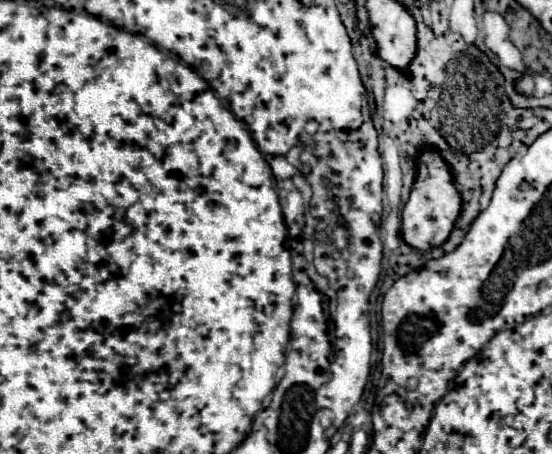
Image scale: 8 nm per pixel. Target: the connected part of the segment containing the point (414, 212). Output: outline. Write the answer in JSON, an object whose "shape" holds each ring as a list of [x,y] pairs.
{"shape":[[[427,149],[421,153],[421,157],[417,159],[419,165],[419,173],[417,173],[417,181],[413,185],[411,197],[403,209],[403,239],[421,251],[433,249],[441,243],[445,243],[445,239],[449,237],[453,223],[461,211],[461,197],[457,193],[457,187],[451,179],[451,171],[447,167],[447,163],[443,163],[437,155],[437,151]]]}

